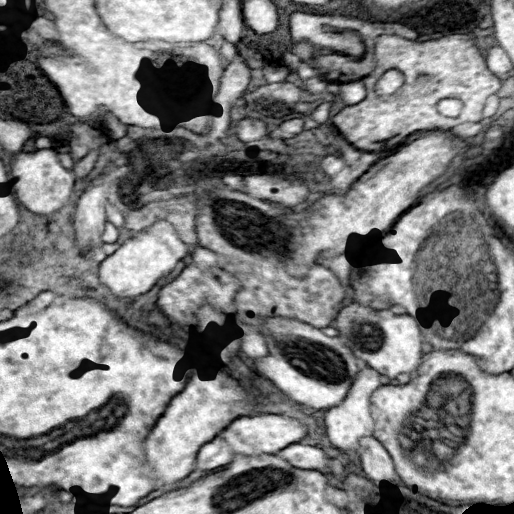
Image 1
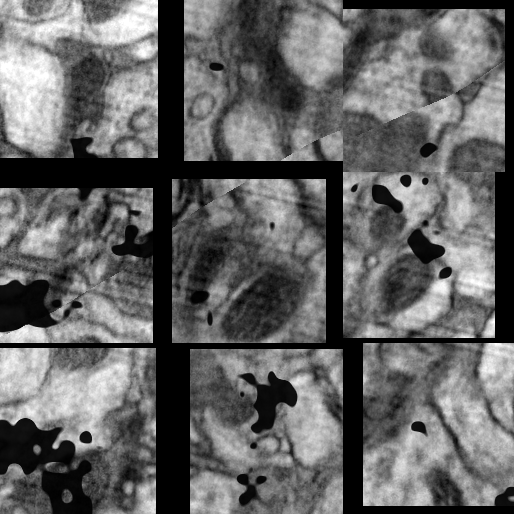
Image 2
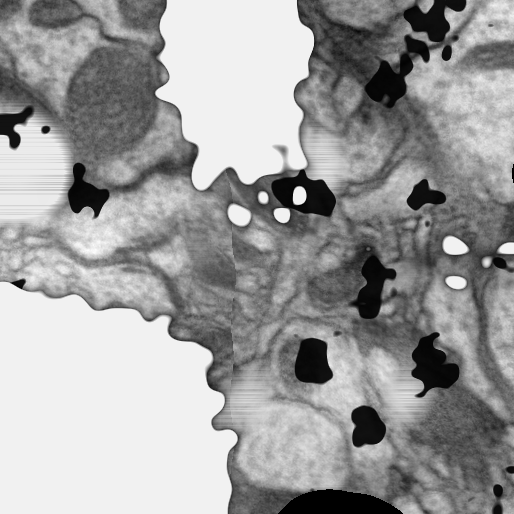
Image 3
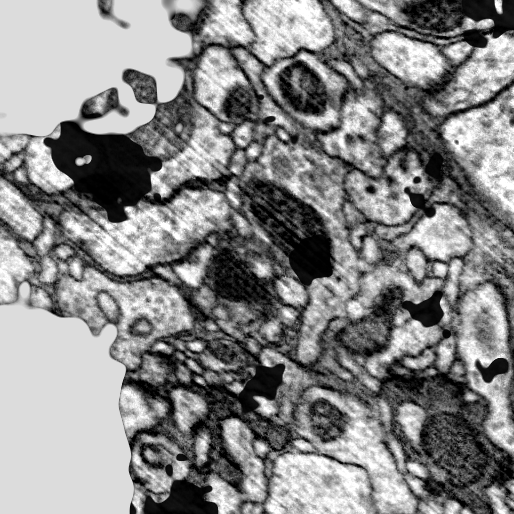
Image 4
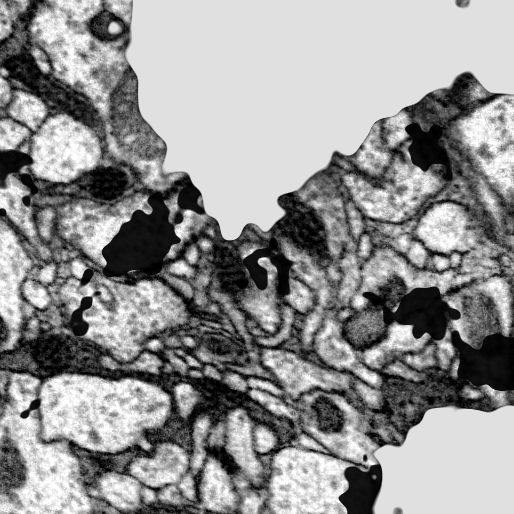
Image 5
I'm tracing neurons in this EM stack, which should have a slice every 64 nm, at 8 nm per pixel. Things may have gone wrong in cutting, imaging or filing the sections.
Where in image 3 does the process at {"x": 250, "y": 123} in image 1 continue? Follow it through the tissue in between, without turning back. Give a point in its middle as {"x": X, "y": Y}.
{"x": 247, "y": 282}

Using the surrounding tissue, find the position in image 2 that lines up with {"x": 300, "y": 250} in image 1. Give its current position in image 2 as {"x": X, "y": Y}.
{"x": 289, "y": 271}

